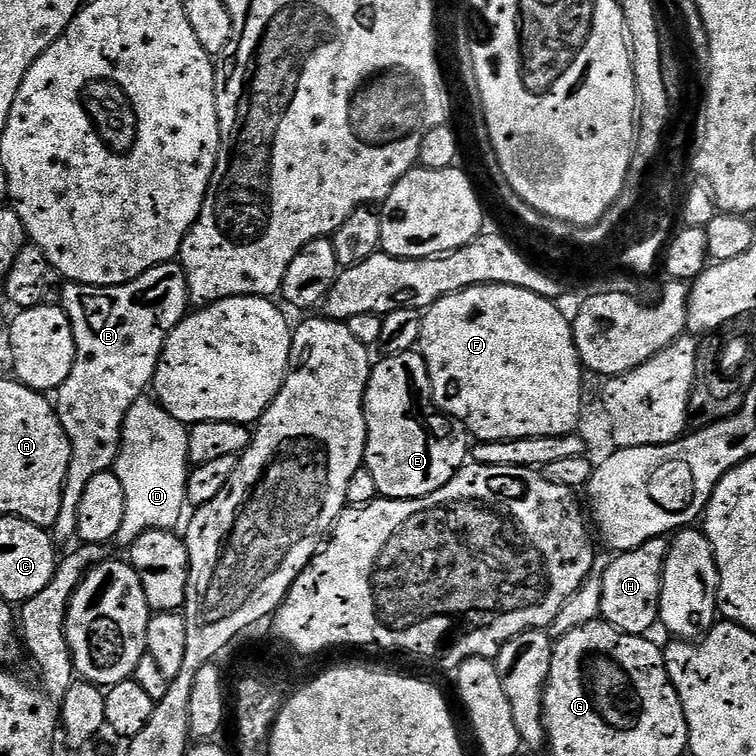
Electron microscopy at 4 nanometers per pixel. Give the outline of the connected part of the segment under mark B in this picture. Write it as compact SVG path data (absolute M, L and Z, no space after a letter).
M178 262L159 264L130 282L109 288L71 282L63 286L62 307L70 318L76 357L70 378L54 393L56 416L72 447L62 510L58 510L54 529L57 541L76 531L78 502L82 502L86 482L115 465L126 414L149 391L166 338L190 311L186 274Z

